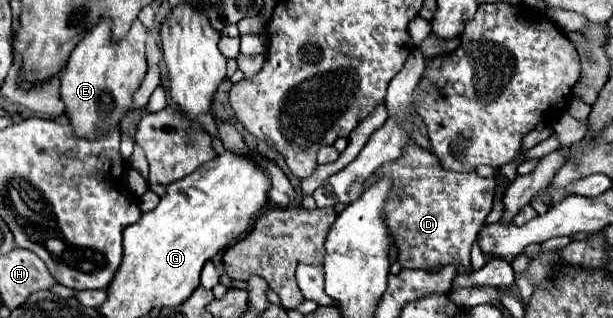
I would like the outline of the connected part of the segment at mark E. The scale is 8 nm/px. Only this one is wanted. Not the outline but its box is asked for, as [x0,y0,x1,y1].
[60,20,148,140]

